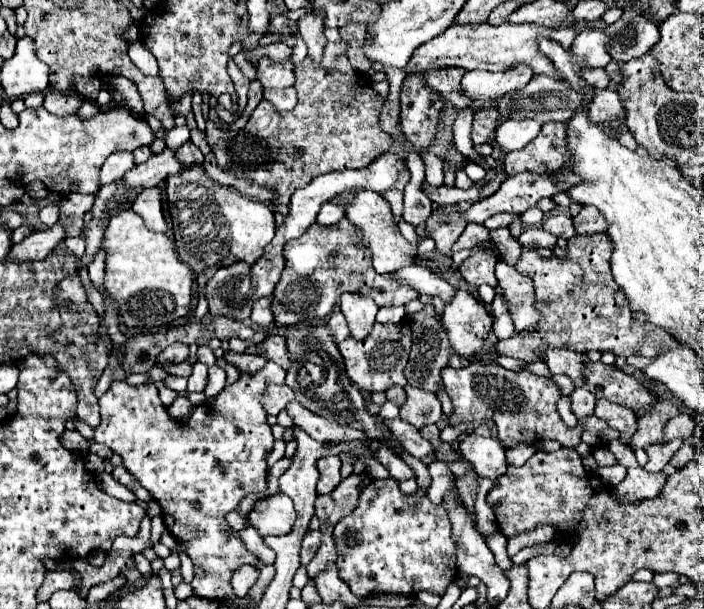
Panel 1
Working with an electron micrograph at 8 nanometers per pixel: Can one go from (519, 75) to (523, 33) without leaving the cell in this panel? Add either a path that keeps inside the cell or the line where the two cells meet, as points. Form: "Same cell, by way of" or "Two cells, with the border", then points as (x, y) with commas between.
Two cells, with the border (465, 71), (471, 72), (480, 69), (481, 71), (495, 72), (512, 69), (514, 66), (517, 65), (529, 65), (529, 67), (533, 70), (533, 76)

